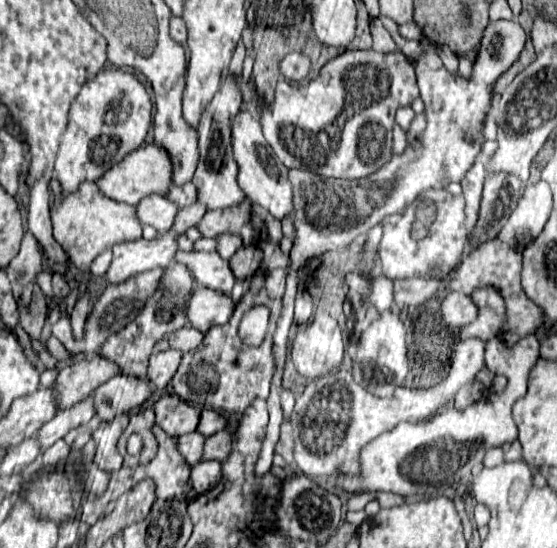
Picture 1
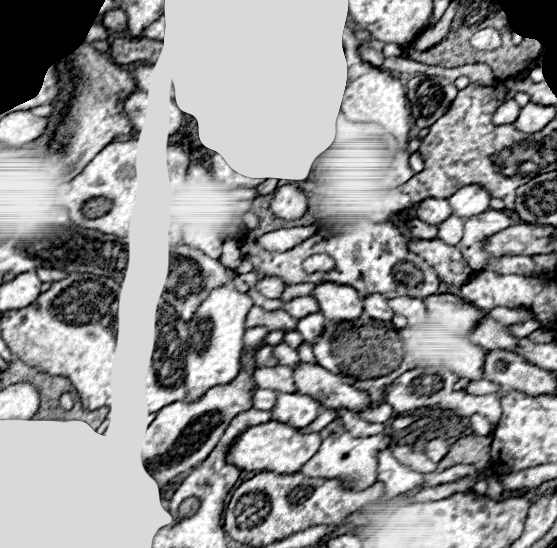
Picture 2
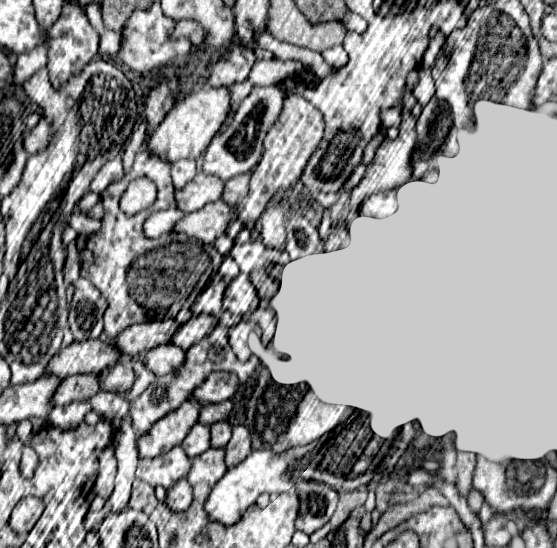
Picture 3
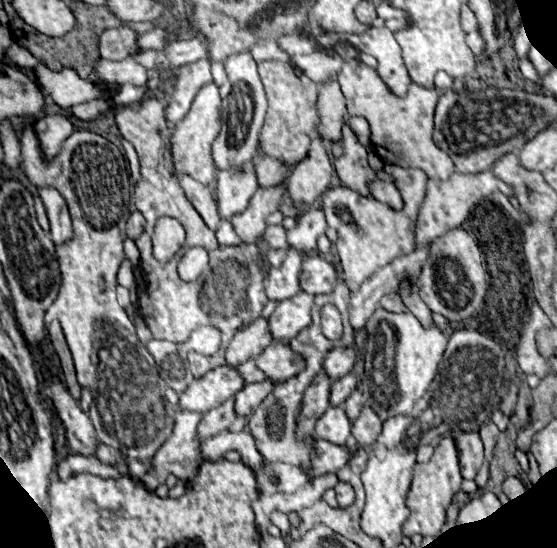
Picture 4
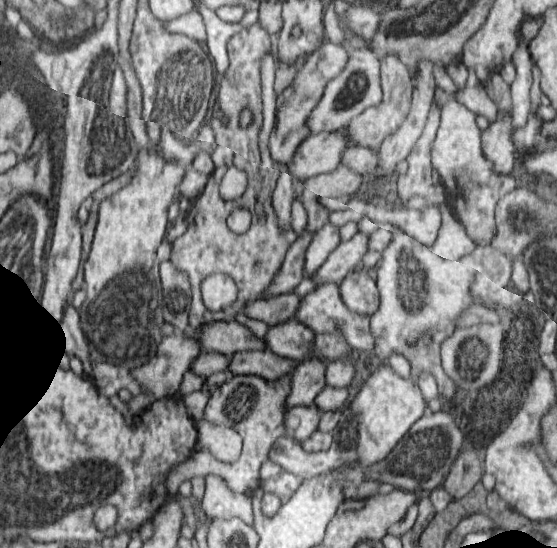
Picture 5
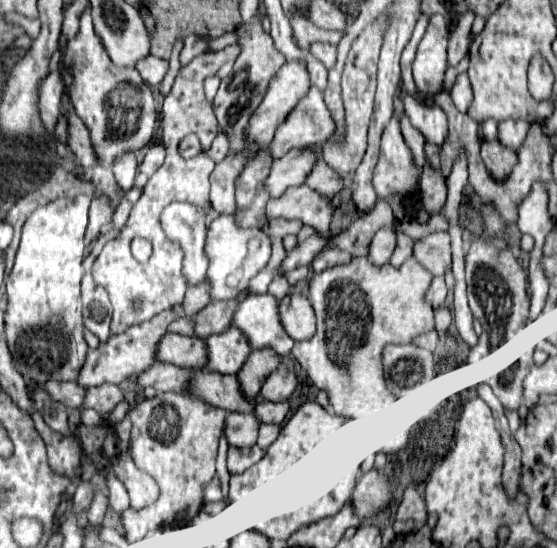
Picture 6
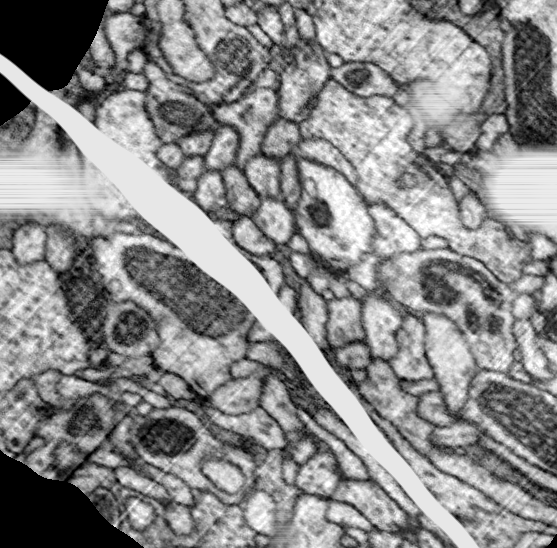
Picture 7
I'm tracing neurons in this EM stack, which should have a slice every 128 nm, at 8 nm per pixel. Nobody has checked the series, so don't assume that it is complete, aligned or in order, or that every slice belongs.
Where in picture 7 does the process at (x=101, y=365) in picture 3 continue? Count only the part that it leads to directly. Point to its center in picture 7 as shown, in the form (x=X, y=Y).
(x=280, y=138)

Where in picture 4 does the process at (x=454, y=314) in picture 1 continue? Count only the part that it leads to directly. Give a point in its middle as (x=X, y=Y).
(x=545, y=149)

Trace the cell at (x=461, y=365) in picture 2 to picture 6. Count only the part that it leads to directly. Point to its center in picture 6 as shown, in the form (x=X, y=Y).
(x=216, y=319)

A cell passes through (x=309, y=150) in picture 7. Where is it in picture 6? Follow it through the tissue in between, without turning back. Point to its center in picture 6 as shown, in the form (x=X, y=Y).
(x=185, y=223)

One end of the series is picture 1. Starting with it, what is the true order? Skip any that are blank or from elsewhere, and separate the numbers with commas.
1, 2, 3, 4, 5, 6, 7

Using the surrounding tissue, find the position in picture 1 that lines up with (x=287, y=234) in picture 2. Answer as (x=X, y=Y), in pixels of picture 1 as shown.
(x=306, y=322)

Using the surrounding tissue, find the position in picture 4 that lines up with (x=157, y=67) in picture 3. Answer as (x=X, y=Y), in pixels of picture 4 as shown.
(x=123, y=113)

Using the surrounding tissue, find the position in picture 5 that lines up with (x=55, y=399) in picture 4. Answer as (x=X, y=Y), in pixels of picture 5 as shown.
(x=58, y=269)

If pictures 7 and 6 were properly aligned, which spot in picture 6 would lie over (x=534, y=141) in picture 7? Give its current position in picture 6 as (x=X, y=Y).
(x=77, y=134)

